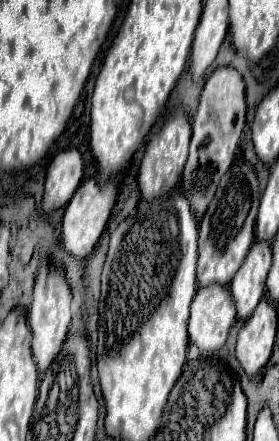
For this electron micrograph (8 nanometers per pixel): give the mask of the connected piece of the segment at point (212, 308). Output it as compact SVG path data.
M222 285L200 287L190 309L188 335L200 351L216 351L236 321L236 303Z

